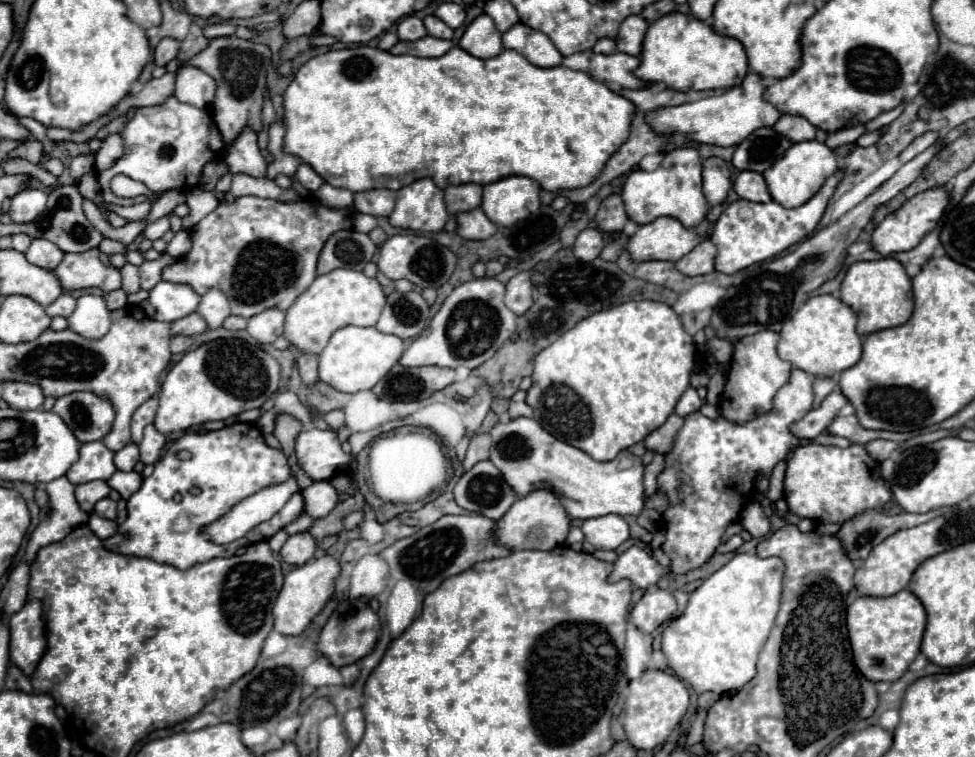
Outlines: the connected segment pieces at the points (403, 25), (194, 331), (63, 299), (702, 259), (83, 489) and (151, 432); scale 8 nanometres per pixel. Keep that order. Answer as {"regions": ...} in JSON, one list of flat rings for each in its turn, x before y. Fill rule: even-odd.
{"regions":[[[416,15,404,17,398,23,398,37,400,37,400,41,418,41,418,39,426,37,426,27,424,27,422,19,418,19]],[[190,313,170,325,170,335,198,335,206,331,206,323,198,313]],[[62,293,54,303,50,303,46,307,46,313,50,317,58,317,58,315,60,317,70,317,72,311,74,311,74,307,76,307,76,299,70,293]],[[704,239,702,243,698,243,688,255,684,255,676,267,678,271,682,271,684,275,706,275,714,271,714,257,716,257,716,247,710,239]],[[90,481,84,485,76,485,76,495,90,495,92,497,108,497,110,495,110,485,106,481]],[[148,425,144,429,144,439,138,445,140,447,140,461,142,463,156,463,160,459,160,451,166,447,166,435,154,429,154,425]]]}

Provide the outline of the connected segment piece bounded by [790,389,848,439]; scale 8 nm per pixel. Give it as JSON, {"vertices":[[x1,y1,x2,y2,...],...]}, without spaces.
{"vertices":[[834,389,818,409,812,409,804,419,800,419,798,423,794,423,790,429,796,437,800,439,814,439,820,433,824,433,828,429,828,425,836,419,838,411,848,405,848,399,842,395,840,389]]}

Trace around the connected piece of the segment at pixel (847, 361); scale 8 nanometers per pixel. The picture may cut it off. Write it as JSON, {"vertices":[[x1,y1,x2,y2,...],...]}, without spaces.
{"vertices":[[834,295,810,297,780,331,780,359,816,377,832,377,854,367,862,357,862,339,856,333,856,315]]}

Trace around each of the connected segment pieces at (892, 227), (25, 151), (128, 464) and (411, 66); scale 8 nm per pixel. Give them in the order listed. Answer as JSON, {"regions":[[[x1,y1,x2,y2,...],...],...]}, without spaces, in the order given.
{"regions":[[[932,187,924,193,918,193,916,197,908,199,898,211,890,213,874,231,872,235,872,245,876,251,880,251,882,255,890,255,890,253,898,253,898,251,910,251,914,249,922,237,926,233,930,233,936,223,940,221,940,217,944,215,946,207,950,203,950,191,946,187]],[[34,139,34,141,24,141,20,147,16,147,8,157,22,157,22,159,26,159,26,161,30,161,30,163,38,163,38,155,42,155,42,143,38,141,38,139]],[[128,443,114,455,114,465,120,471,132,471,138,463,138,447,134,443]],[[362,45,362,47,350,47,350,49,328,51,324,55,316,55,298,69,296,77,284,91,284,113,282,113,282,123,286,127,284,153,300,157,312,169,314,169,314,159,318,159,318,175,326,183,348,189,352,193,366,191,366,189,398,191,406,185,410,185,412,181,424,179,424,177,430,177,440,189,446,189,450,185,464,185,464,183,486,185,486,183,492,183,494,179,500,179,506,175,526,175,530,179,536,179,542,185,542,189,546,189,546,191,560,191,560,189,584,187,586,183,590,183,598,177,598,173,602,171,608,157,628,139,632,113,634,113,634,105,628,99,624,99,622,95,614,93,602,81,594,81,590,75,586,75,582,71,572,71,562,65,552,67,552,69,534,67,532,63,522,59,522,55,518,55,516,51,510,51,510,49,504,49,494,59,482,61,482,59,472,57,470,53,462,51,460,47,450,49,446,55,438,57,438,59,422,59,422,57,414,57,414,55,392,55,388,51]]]}

